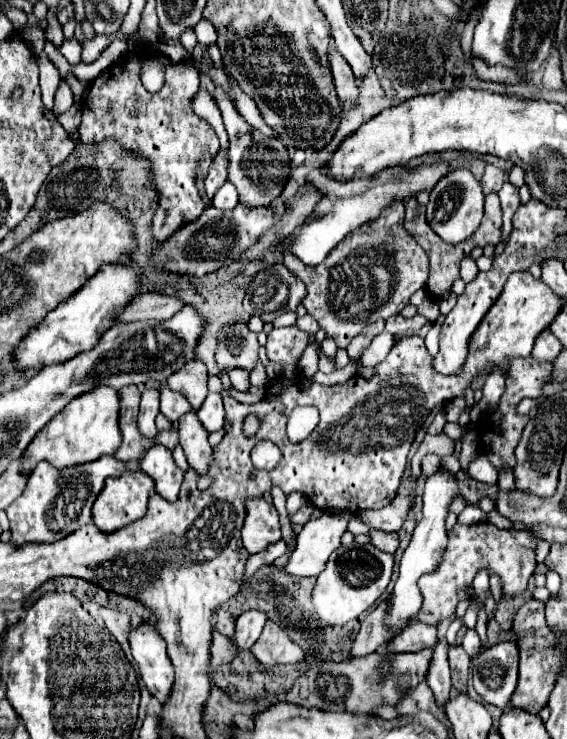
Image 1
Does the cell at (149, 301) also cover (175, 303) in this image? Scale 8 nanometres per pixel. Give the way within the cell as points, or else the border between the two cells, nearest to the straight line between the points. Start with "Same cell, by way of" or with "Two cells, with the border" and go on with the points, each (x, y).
Same cell, by way of (170, 301)

